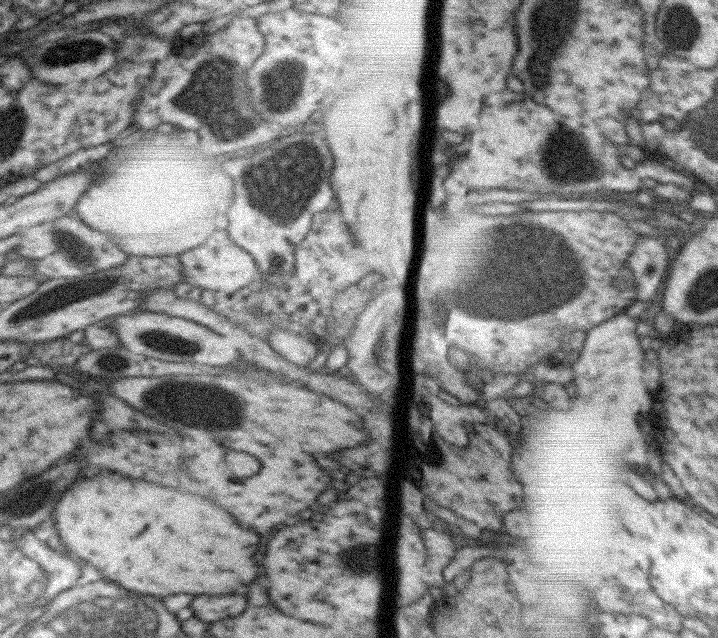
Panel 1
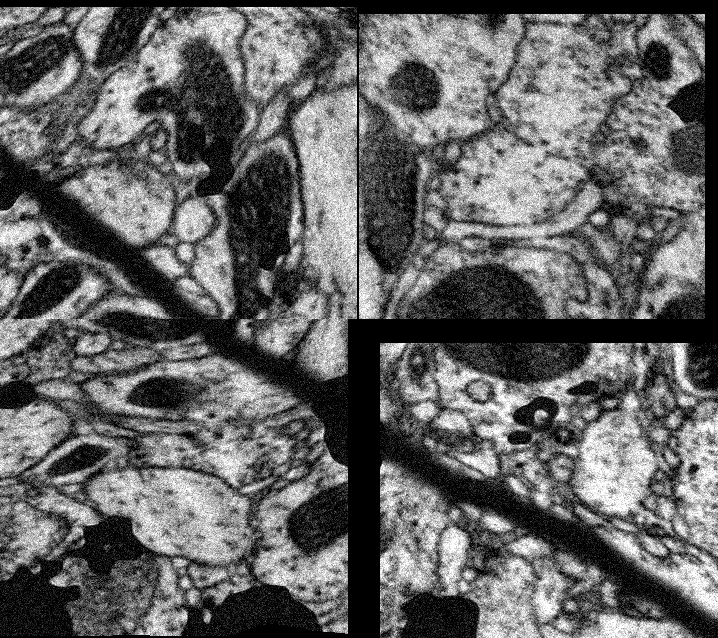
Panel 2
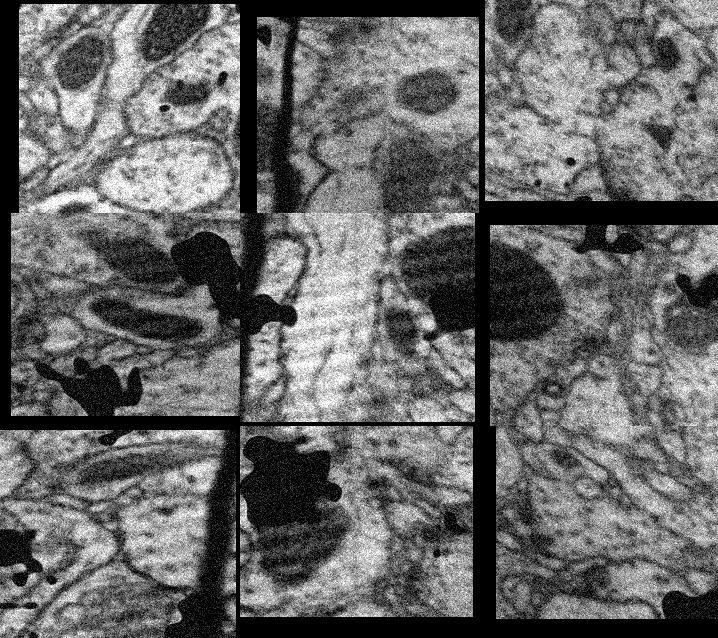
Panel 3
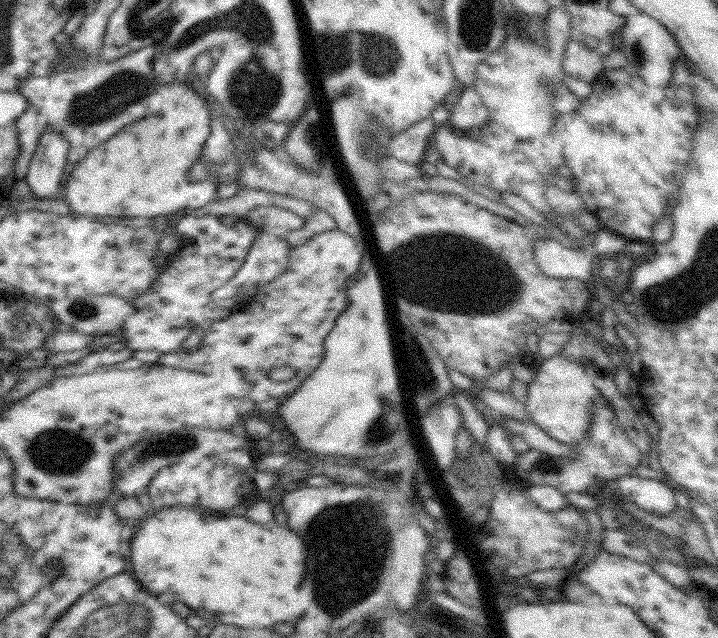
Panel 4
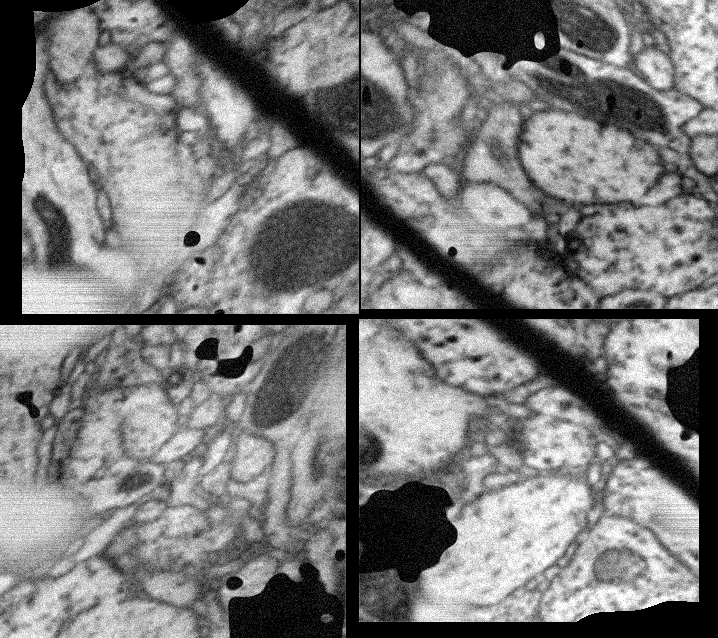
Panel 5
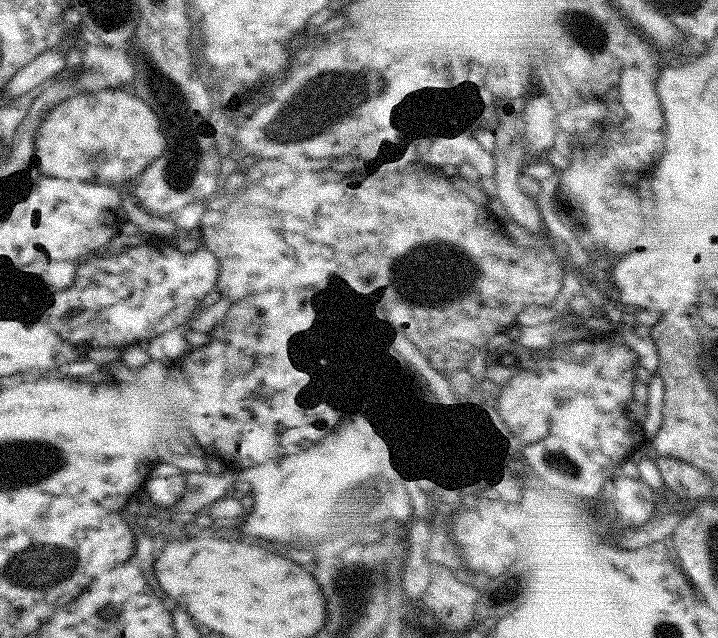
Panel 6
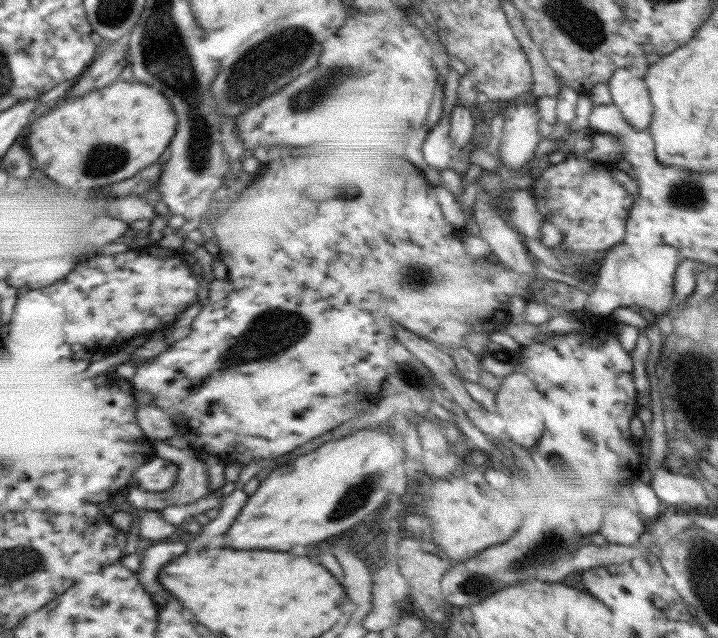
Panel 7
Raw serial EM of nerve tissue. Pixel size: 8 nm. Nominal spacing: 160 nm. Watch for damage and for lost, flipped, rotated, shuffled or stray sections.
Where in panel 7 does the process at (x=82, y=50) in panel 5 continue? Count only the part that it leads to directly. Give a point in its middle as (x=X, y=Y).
(x=630, y=91)

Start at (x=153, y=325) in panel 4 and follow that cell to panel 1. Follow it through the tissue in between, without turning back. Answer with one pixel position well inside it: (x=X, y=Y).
(x=219, y=265)

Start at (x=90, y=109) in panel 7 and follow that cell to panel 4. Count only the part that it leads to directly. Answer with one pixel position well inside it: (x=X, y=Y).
(x=166, y=167)

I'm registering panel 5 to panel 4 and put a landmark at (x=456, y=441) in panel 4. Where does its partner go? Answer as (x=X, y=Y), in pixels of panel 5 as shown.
(x=222, y=462)

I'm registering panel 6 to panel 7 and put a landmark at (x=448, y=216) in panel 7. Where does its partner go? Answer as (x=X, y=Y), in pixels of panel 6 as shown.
(x=464, y=205)

